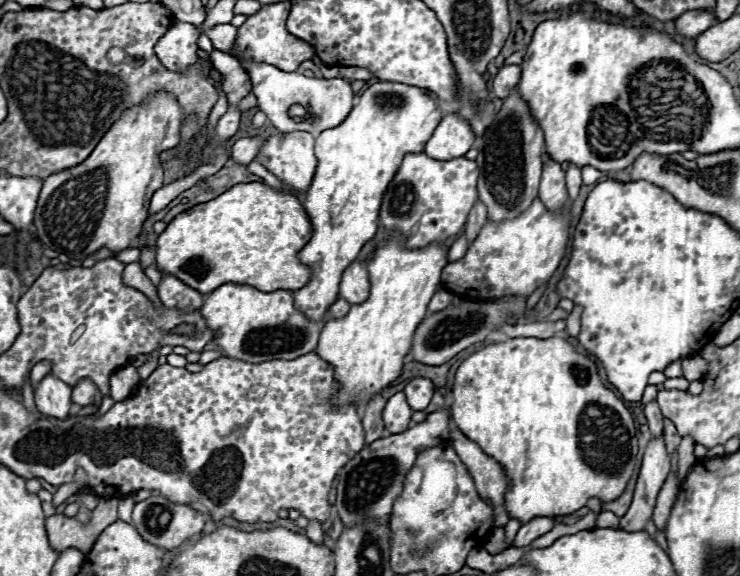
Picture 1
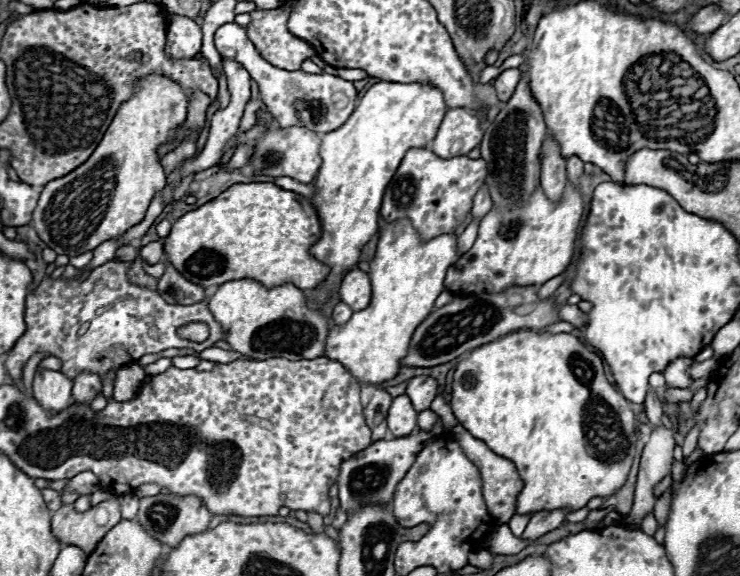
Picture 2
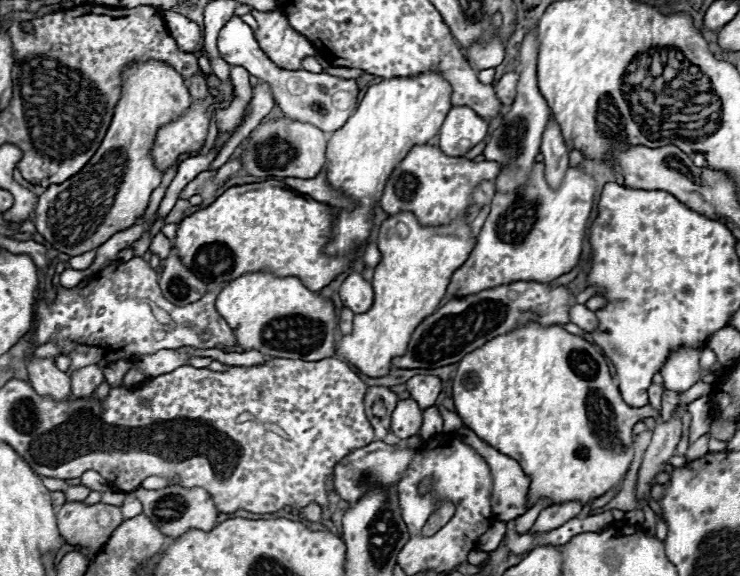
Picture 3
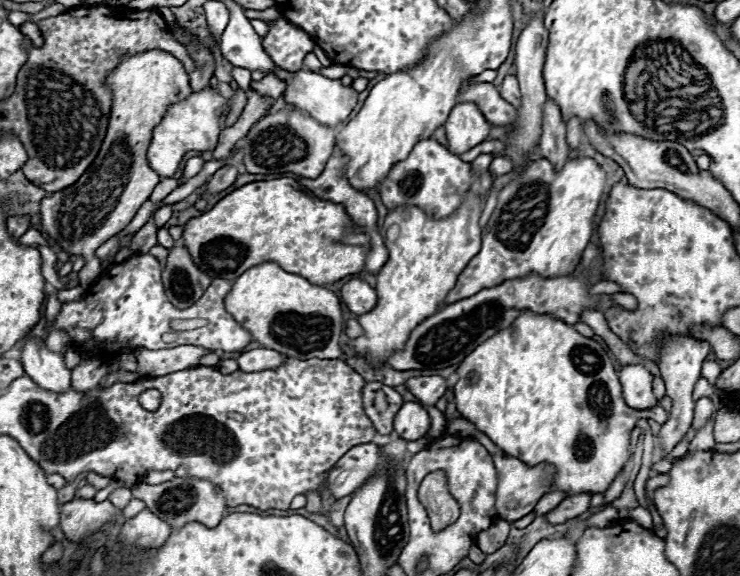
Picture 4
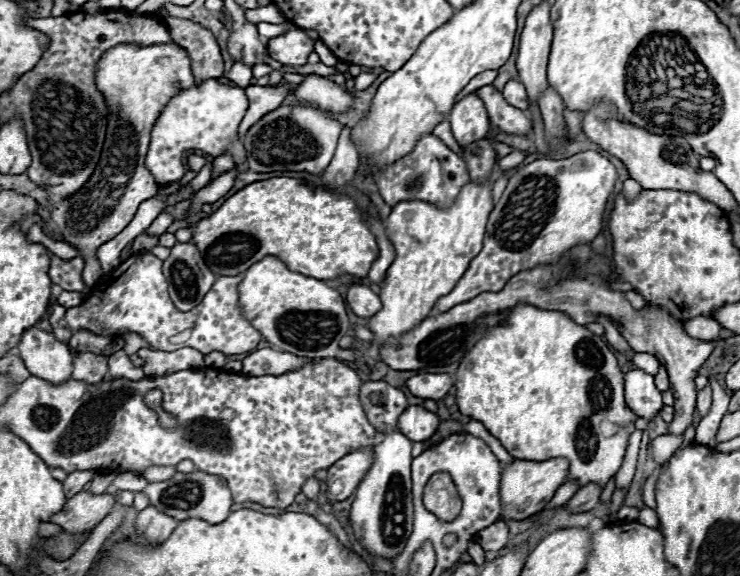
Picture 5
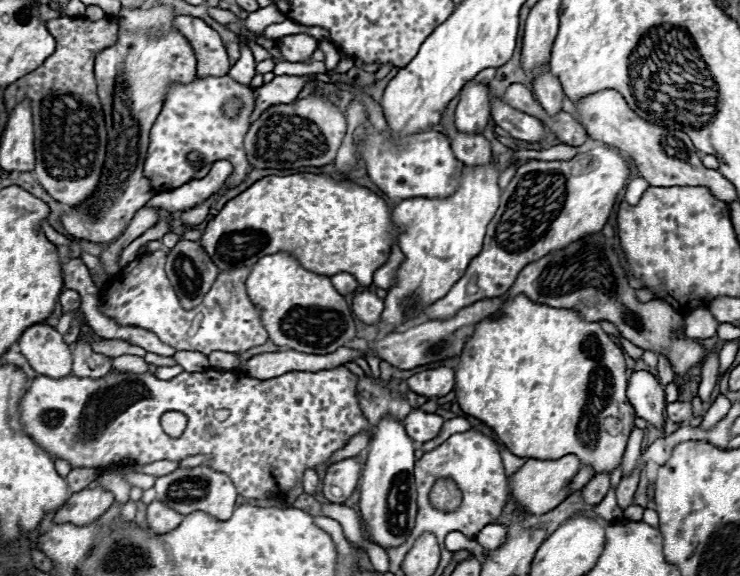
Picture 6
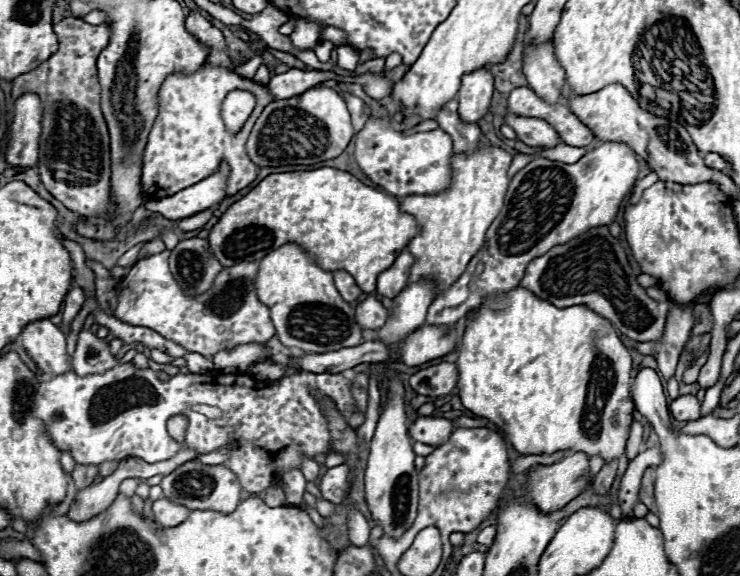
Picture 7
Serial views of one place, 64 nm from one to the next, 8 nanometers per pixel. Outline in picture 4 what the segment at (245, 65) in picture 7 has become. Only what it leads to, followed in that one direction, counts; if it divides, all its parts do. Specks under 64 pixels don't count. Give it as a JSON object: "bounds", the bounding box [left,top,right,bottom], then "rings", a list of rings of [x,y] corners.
{"bounds":[232,68,250,92],"rings":[[[234,68],[232,70],[232,76],[234,76],[234,82],[238,84],[238,88],[240,90],[244,90],[244,92],[248,92],[250,90],[250,72],[246,70],[246,68]]]}

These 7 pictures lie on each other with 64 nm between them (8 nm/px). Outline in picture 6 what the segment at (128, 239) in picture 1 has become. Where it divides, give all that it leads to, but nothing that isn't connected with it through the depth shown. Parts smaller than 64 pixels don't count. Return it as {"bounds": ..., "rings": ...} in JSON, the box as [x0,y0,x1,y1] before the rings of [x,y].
{"bounds":[60,4,196,244],"rings":[[[154,4],[152,8],[128,8],[122,6],[116,14],[120,20],[120,36],[114,46],[102,50],[96,58],[94,74],[98,82],[98,96],[104,108],[106,116],[106,128],[108,128],[108,146],[106,146],[106,162],[102,166],[98,190],[82,204],[66,208],[60,214],[60,222],[66,230],[66,234],[72,240],[84,240],[94,244],[106,244],[116,240],[122,230],[130,224],[136,210],[140,210],[152,196],[154,190],[150,190],[150,180],[144,176],[144,158],[148,150],[148,134],[162,110],[162,102],[166,100],[166,90],[174,82],[192,82],[196,78],[196,56],[188,40],[172,28],[172,18],[176,16],[168,6]]]}

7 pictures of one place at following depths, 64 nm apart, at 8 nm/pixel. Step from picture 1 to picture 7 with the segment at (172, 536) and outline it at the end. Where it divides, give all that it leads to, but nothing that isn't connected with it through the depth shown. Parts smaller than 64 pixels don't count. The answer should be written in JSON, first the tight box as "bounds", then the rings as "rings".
{"bounds":[162,462,240,514],"rings":[[[184,462],[178,470],[172,474],[164,476],[162,480],[162,496],[170,498],[170,502],[178,502],[180,506],[186,506],[188,510],[218,510],[222,514],[230,514],[236,510],[240,502],[240,484],[236,480],[236,474],[218,464],[218,466],[208,466],[200,462]]]}

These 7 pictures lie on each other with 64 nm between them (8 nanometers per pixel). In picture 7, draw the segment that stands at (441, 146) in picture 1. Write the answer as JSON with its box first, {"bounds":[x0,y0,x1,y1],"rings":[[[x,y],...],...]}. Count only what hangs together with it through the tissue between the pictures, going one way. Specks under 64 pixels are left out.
{"bounds":[458,68,494,124],"rings":[[[484,68],[466,74],[462,78],[462,86],[458,90],[458,102],[460,102],[458,114],[462,122],[478,124],[478,120],[486,116],[490,108],[492,90],[494,90],[494,78]]]}

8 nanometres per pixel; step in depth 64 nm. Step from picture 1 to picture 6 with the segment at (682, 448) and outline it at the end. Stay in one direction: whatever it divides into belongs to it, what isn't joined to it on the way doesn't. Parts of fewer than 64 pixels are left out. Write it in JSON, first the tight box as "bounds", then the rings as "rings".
{"bounds":[698,348,718,404],"rings":[[[714,348],[710,350],[710,354],[704,360],[700,376],[702,376],[702,382],[698,386],[698,396],[700,396],[702,404],[706,404],[710,400],[710,394],[712,394],[712,390],[716,386],[716,376],[718,376],[718,356],[716,356]]]}

